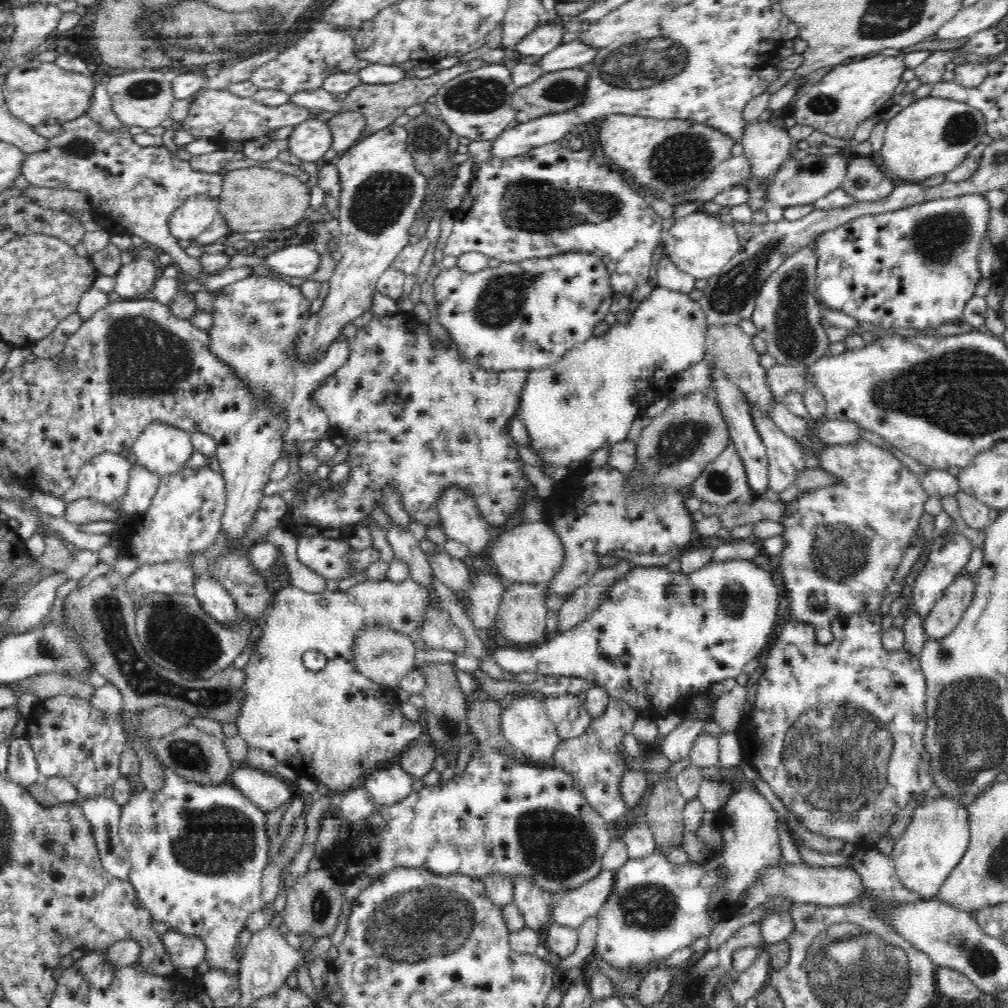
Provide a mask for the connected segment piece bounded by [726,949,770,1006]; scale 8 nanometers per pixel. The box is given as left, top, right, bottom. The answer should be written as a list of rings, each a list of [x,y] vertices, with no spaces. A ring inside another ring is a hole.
[[[764,949],[758,954],[758,958],[740,973],[738,980],[733,981],[732,986],[726,989],[732,997],[732,1002],[744,1006],[748,998],[760,994],[760,990],[769,984],[769,970],[769,954]]]

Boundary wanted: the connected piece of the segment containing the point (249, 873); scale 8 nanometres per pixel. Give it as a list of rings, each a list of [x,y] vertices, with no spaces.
[[[163,767],[164,787],[159,791],[138,790],[133,792],[129,801],[122,806],[121,817],[119,818],[119,835],[122,845],[129,852],[131,860],[131,871],[129,874],[130,884],[134,887],[138,902],[149,911],[155,922],[165,922],[170,931],[176,931],[190,936],[200,936],[204,941],[205,960],[212,969],[222,969],[224,973],[238,977],[240,959],[236,957],[239,941],[238,934],[245,927],[248,916],[251,912],[262,908],[265,902],[262,900],[261,874],[266,866],[269,857],[269,837],[265,833],[264,815],[267,812],[260,810],[256,804],[246,798],[238,788],[226,784],[216,784],[216,786],[201,786],[194,782],[187,782],[181,778],[176,771],[170,767]]]

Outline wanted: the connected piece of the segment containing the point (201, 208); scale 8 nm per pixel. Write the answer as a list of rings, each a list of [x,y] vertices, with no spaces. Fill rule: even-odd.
[[[210,195],[186,198],[171,214],[168,226],[172,236],[194,242],[219,214],[217,199]]]

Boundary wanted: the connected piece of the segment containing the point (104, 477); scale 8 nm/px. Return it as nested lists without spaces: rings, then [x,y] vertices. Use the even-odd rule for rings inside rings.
[[[101,452],[81,466],[62,500],[68,504],[78,498],[90,498],[116,510],[122,502],[122,496],[126,496],[130,469],[126,457]]]

